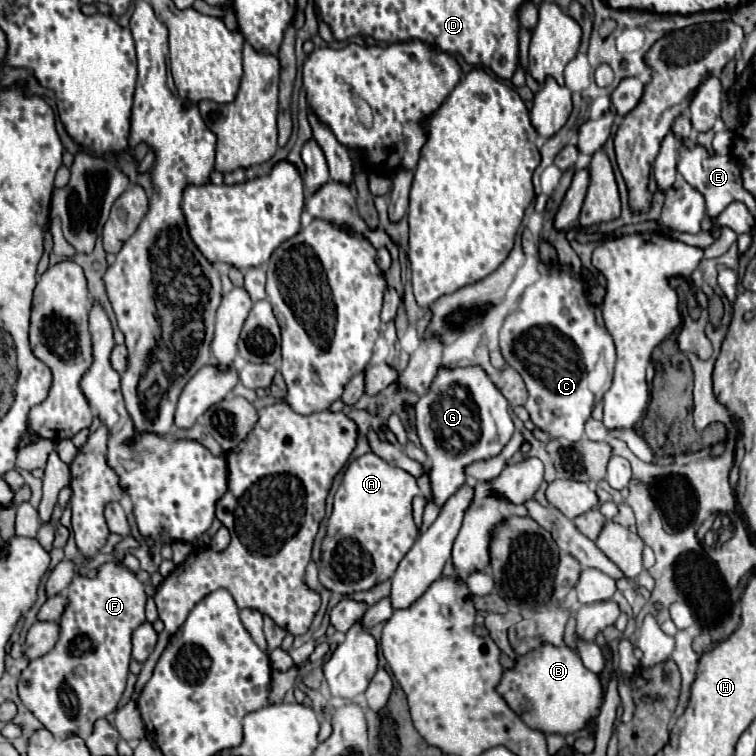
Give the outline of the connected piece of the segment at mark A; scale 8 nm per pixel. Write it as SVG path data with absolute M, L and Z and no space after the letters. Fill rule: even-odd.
M367 452L353 462L347 464L343 482L335 492L333 500L333 512L327 522L327 534L321 544L321 560L319 560L319 582L333 594L355 594L363 590L371 590L379 582L385 582L393 576L397 564L401 558L409 552L417 538L417 526L413 522L413 508L411 502L419 494L417 480L393 466L387 464L383 458L379 458L375 452Z

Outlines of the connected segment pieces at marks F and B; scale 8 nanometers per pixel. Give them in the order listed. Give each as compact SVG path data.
M119 562L101 564L95 578L77 576L71 582L67 590L67 606L59 618L57 644L45 656L31 660L21 672L17 684L17 692L25 708L29 708L33 716L57 738L67 738L69 734L87 738L93 730L93 724L117 708L129 674L131 634L145 622L145 600L145 586Z
M543 644L539 650L531 650L531 654L517 656L515 666L503 670L497 690L527 726L543 730L543 734L575 734L597 718L599 706L603 704L603 684L599 674L587 670L577 652L565 644Z

